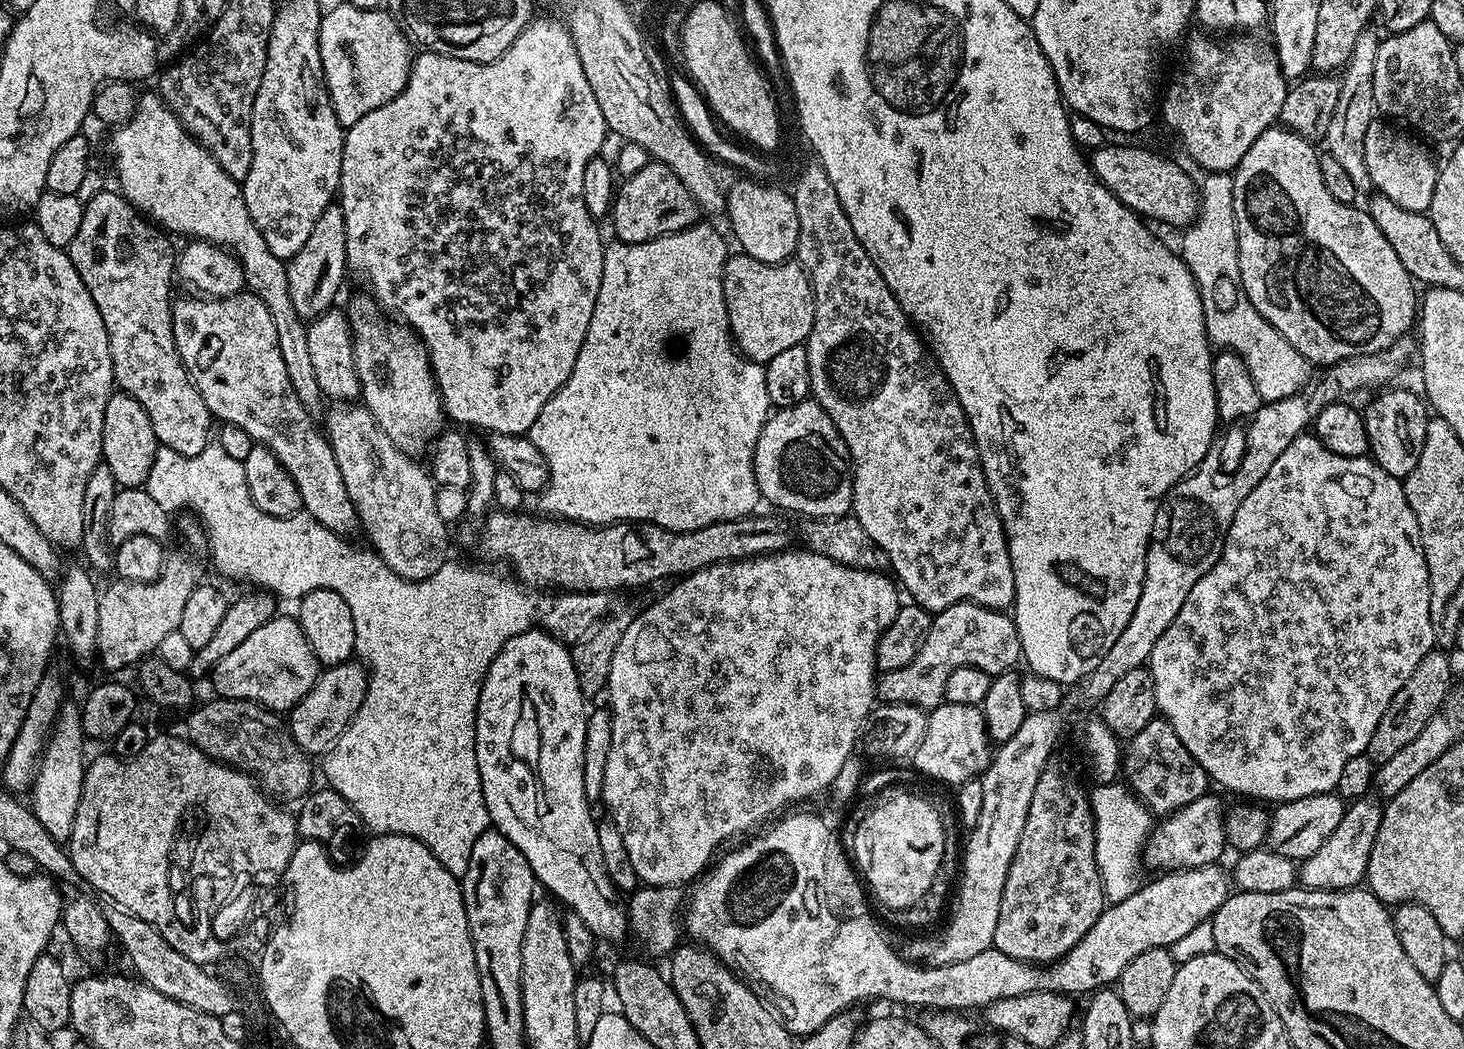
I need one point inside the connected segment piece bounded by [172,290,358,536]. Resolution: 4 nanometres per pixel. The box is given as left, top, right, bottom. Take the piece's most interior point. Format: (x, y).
(228, 345)

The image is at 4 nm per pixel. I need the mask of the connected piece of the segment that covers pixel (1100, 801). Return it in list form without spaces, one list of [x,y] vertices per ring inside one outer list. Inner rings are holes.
[[[1113,782],[1111,784],[1097,783],[1096,789],[1091,789],[1090,799],[1092,802],[1092,817],[1096,820],[1096,861],[1098,862],[1098,874],[1102,878],[1104,887],[1104,898],[1108,904],[1117,904],[1130,894],[1134,894],[1140,889],[1142,877],[1142,857],[1144,855],[1144,845],[1148,842],[1148,835],[1152,833],[1154,827],[1153,813],[1149,812],[1136,793],[1124,782]]]

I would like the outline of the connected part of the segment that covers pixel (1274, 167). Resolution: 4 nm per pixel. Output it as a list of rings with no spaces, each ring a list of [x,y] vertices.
[[[1273,126],[1266,129],[1262,135],[1246,150],[1242,162],[1234,170],[1232,181],[1234,182],[1234,218],[1238,226],[1238,262],[1240,263],[1240,285],[1246,290],[1250,302],[1276,327],[1278,331],[1313,365],[1331,366],[1340,360],[1349,360],[1355,356],[1370,356],[1385,352],[1392,343],[1405,339],[1408,331],[1413,331],[1418,320],[1418,292],[1417,285],[1412,276],[1402,266],[1398,254],[1394,254],[1394,246],[1386,242],[1382,230],[1378,230],[1372,217],[1368,215],[1363,207],[1350,204],[1340,204],[1338,198],[1333,198],[1326,185],[1322,182],[1322,170],[1320,169],[1320,156],[1315,152],[1313,141],[1303,140],[1297,132],[1283,126]]]

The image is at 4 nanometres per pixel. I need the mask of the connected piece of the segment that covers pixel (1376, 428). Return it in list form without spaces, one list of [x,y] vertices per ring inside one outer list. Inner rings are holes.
[[[1384,390],[1380,394],[1363,409],[1370,456],[1382,470],[1386,470],[1386,474],[1403,478],[1418,466],[1418,454],[1422,454],[1422,442],[1426,442],[1430,412],[1421,397],[1409,392]]]

